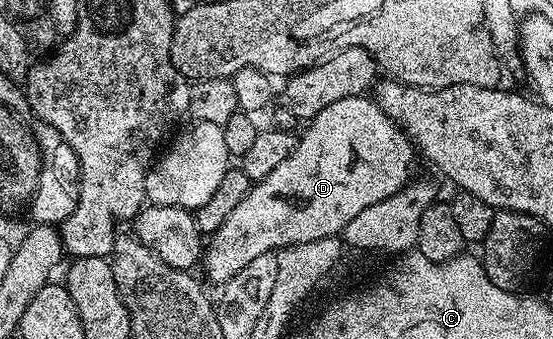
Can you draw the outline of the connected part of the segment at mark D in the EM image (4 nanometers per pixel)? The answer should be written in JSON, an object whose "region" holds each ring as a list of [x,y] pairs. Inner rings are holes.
{"region":[[[350,96],[346,100],[334,100],[334,104],[322,108],[322,112],[314,115],[305,126],[308,127],[305,128],[304,135],[302,133],[299,135],[294,152],[290,152],[290,156],[286,156],[286,160],[282,160],[282,164],[278,164],[278,168],[274,168],[274,172],[270,172],[270,176],[266,176],[261,182],[255,183],[249,189],[248,195],[234,208],[234,212],[230,212],[230,216],[226,216],[222,228],[218,228],[216,233],[207,239],[206,249],[202,254],[202,267],[204,266],[210,281],[217,282],[217,284],[230,281],[238,272],[242,272],[242,268],[246,268],[246,264],[250,264],[250,260],[255,260],[257,256],[279,252],[284,247],[302,244],[304,241],[322,240],[323,237],[339,235],[346,228],[346,224],[350,224],[350,220],[354,220],[354,216],[358,216],[358,212],[370,208],[370,204],[378,204],[382,200],[394,196],[394,192],[398,192],[408,185],[413,177],[412,161],[418,158],[416,147],[405,136],[403,130],[394,124],[394,120],[390,120],[390,116],[386,116],[386,112],[382,112],[380,105],[371,97]]]}

